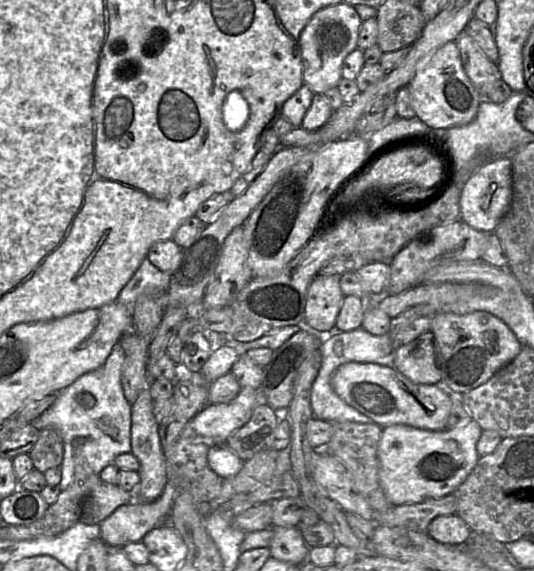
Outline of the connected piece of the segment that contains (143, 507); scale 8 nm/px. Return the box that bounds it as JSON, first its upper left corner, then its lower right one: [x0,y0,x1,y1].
[100,483,176,547]

